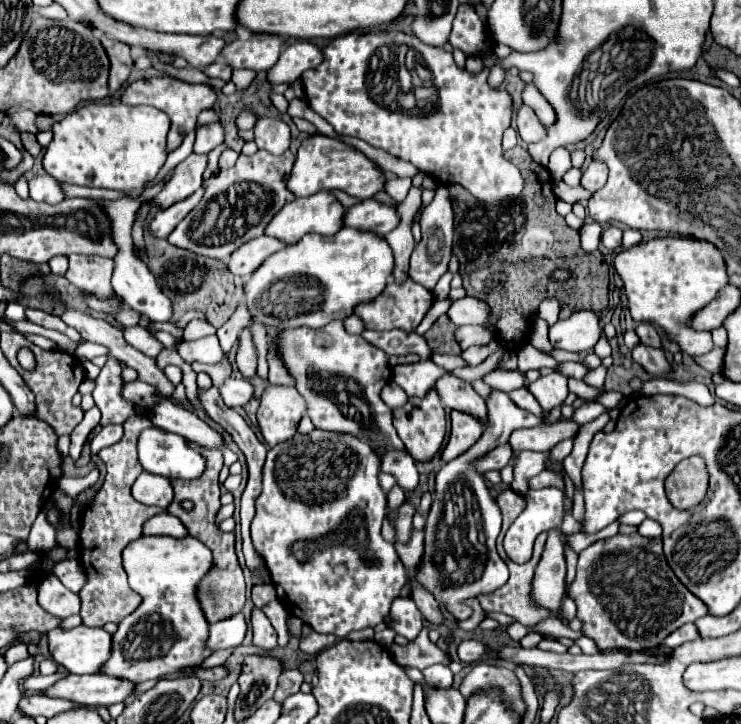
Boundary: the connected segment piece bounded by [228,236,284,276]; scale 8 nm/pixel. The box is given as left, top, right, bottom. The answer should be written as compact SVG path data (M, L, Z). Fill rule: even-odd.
M260 236L256 240L248 240L248 244L242 244L228 262L228 270L236 276L250 276L268 256L282 250L284 244L270 236Z

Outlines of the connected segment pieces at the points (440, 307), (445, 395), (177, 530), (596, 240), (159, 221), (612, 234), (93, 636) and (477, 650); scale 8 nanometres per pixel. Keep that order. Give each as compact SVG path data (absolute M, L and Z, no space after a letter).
M445 298L442 300L435 300L432 308L428 311L428 314L424 317L422 322L416 328L415 332L423 336L432 326L432 324L442 315L446 314L452 304L452 300Z
M442 376L436 382L436 390L444 406L458 412L472 412L472 416L482 420L482 424L486 426L488 422L486 402L478 392L472 390L470 382L462 382L460 378L454 378L454 376Z
M168 512L156 514L156 516L152 516L150 520L146 520L142 534L152 534L152 536L176 536L176 538L188 536L188 532L186 532L186 528L182 526L182 522L180 522L176 516L168 514Z
M588 220L582 230L580 230L580 236L582 236L582 248L584 250L590 250L594 252L598 246L600 246L600 234L602 234L602 226Z
M202 188L200 190L196 190L192 196L188 196L186 200L182 200L182 202L176 202L176 204L172 204L170 208L166 208L166 210L160 210L154 218L152 218L152 222L148 224L148 232L150 232L150 236L152 238L166 238L170 232L172 232L172 228L176 228L176 224L198 204L198 200L202 198Z
M610 226L608 230L604 230L602 234L602 246L608 248L608 250L620 250L622 248L622 230L620 228L614 228Z
M54 628L46 638L50 658L70 674L96 674L110 654L110 634L102 628Z
M464 640L460 642L458 646L458 658L462 664L472 664L472 662L478 662L484 654L484 644L480 644L478 640Z

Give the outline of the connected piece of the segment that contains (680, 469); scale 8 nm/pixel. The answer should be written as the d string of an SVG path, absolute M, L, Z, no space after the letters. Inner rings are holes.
M692 456L678 464L666 478L666 496L672 506L686 510L704 500L708 492L708 472L702 458Z

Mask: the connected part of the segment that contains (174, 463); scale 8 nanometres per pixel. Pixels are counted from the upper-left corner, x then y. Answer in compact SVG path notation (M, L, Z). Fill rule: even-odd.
M146 428L138 436L138 460L150 474L166 478L198 478L204 472L204 458L186 446L186 440L172 432Z

